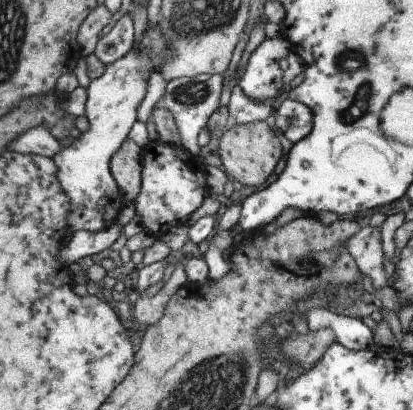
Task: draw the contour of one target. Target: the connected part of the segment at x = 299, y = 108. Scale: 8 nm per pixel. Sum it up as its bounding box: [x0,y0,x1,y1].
[271,97,313,143]

